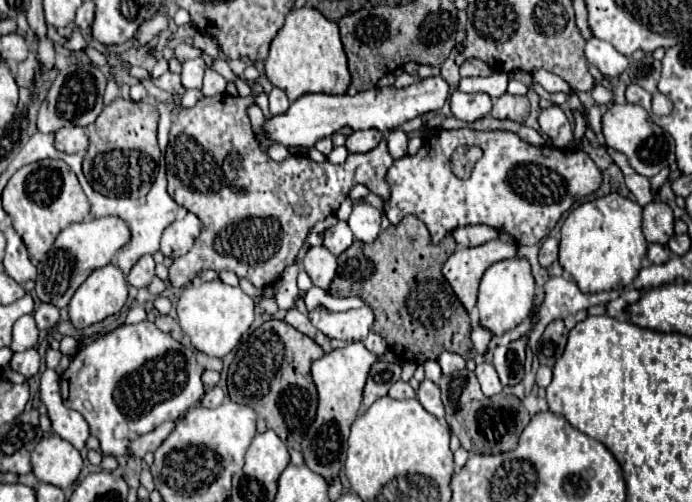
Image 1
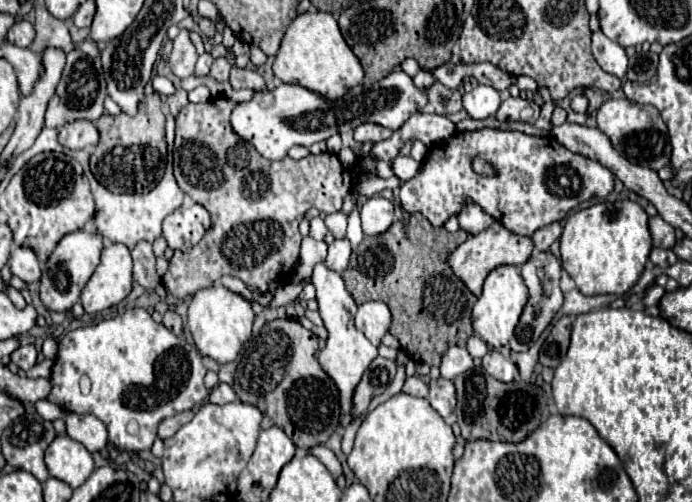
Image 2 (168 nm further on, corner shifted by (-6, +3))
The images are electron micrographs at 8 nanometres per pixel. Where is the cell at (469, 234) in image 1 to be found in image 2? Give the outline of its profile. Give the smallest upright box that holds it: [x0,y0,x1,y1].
[458,198,494,234]

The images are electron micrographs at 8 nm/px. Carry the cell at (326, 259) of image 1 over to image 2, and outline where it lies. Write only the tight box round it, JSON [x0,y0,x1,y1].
[312,262,378,426]

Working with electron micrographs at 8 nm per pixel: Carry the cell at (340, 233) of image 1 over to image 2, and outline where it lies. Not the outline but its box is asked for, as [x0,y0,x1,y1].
[324,238,350,274]

